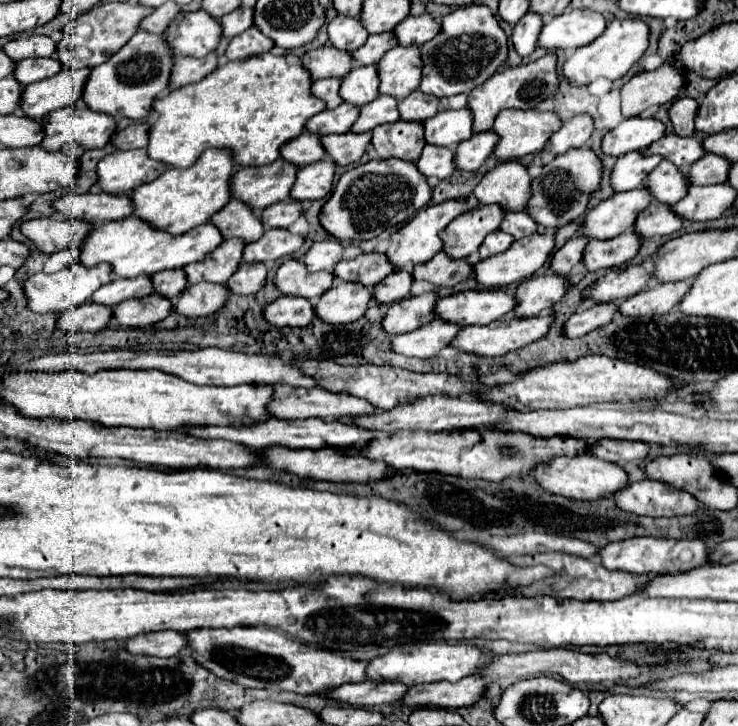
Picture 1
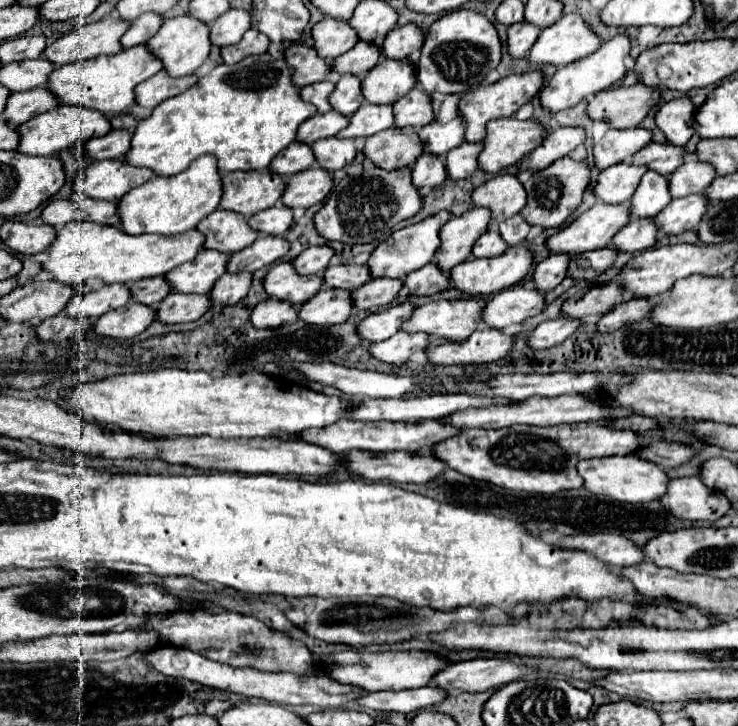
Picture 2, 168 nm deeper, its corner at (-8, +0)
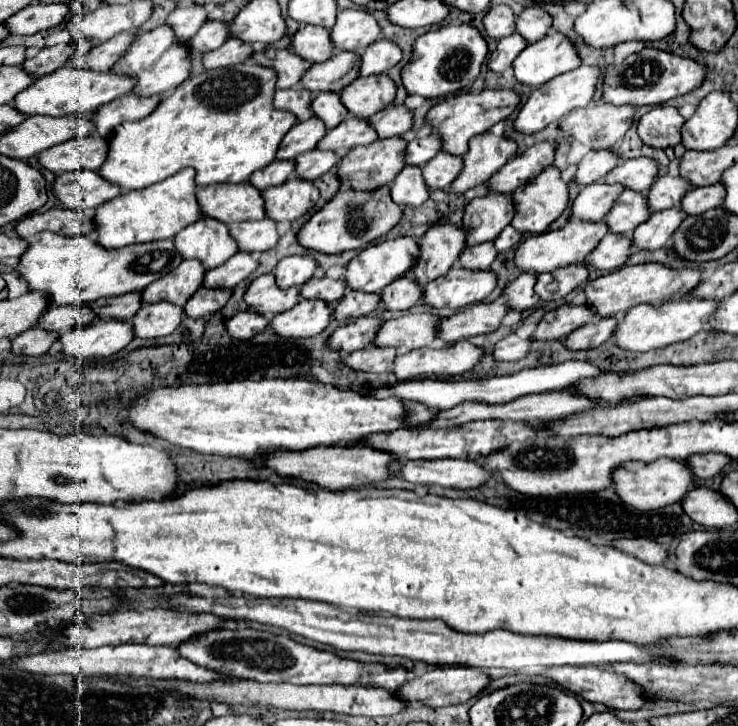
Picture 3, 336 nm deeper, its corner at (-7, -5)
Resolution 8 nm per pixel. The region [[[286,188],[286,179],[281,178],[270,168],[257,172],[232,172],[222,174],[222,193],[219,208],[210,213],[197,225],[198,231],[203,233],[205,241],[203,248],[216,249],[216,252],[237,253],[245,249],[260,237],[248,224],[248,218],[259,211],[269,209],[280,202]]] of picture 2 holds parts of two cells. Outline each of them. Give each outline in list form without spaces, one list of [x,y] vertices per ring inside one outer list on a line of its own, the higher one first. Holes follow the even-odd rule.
[[[270,168],[257,172],[222,174],[222,193],[219,208],[251,218],[259,211],[280,202],[286,179]]]
[[[221,208],[201,220],[197,229],[205,236],[203,248],[222,253],[237,253],[260,237],[249,226],[248,217]]]

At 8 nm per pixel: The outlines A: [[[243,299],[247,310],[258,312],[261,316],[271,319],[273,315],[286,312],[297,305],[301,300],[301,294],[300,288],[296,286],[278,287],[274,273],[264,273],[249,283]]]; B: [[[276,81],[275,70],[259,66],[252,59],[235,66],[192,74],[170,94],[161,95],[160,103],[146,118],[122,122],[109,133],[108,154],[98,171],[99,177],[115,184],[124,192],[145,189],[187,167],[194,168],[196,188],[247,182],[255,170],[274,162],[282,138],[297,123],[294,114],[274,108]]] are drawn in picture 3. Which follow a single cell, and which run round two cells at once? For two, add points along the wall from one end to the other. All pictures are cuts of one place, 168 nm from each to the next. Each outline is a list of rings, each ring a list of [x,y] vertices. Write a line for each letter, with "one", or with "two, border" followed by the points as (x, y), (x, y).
A: one
B: one

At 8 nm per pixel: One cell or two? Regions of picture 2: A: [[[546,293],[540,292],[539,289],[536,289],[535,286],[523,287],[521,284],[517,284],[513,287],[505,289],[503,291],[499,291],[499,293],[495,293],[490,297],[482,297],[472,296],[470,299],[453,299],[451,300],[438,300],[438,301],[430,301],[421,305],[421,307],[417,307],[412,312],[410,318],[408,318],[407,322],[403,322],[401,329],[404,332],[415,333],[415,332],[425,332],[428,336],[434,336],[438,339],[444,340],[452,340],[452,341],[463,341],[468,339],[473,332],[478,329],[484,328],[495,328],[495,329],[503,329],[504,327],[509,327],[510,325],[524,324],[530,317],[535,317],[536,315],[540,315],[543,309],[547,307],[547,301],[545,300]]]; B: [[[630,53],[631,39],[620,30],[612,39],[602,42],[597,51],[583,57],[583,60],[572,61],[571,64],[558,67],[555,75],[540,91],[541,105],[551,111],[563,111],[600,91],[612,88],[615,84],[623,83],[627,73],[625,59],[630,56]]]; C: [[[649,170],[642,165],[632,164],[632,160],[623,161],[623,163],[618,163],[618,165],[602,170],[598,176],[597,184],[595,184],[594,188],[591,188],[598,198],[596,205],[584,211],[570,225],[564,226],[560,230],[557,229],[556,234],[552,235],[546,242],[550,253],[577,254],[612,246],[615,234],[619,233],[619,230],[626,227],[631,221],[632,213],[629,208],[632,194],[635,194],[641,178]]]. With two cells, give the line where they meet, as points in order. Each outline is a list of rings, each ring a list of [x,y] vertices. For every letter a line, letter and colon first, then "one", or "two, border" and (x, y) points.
A: two, border (487, 297), (487, 302), (480, 311), (480, 319), (484, 325)
B: one
C: two, border (598, 200), (600, 199), (612, 204), (629, 204)

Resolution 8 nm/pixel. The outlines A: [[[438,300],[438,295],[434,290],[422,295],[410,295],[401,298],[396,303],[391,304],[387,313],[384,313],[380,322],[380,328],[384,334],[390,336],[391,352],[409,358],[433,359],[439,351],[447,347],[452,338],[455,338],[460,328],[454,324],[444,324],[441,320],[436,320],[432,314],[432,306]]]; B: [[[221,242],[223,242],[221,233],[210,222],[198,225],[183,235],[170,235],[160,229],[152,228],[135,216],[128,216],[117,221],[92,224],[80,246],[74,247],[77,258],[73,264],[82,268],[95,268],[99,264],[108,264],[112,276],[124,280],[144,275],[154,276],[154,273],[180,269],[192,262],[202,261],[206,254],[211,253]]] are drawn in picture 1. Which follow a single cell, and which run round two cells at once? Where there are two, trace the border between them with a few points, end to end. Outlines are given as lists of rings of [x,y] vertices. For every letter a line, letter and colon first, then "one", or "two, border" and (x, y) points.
A: two, border (435, 320), (430, 320), (413, 330), (394, 334), (391, 337)
B: one

